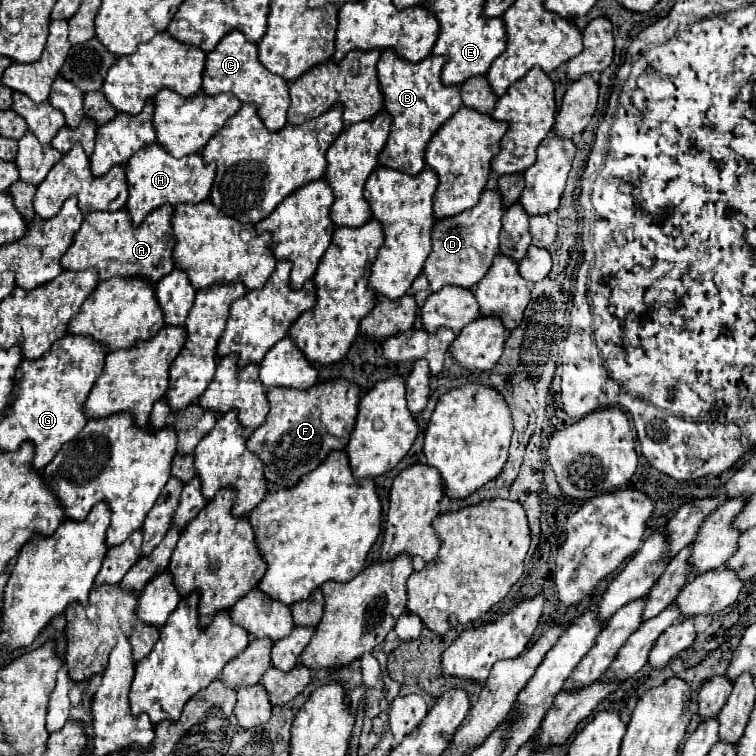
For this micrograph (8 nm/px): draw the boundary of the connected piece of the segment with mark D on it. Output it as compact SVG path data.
M484 190L478 204L472 210L466 210L454 218L446 218L434 224L432 228L432 252L424 262L424 274L430 282L430 288L442 290L444 286L460 286L474 290L476 284L484 278L492 266L494 256L498 254L498 234L502 226L502 198L498 192Z

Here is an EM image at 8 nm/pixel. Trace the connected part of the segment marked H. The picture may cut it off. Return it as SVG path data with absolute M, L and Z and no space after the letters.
M150 144L136 152L126 164L126 184L128 184L128 202L126 202L126 212L132 218L132 226L138 226L148 212L154 208L160 208L164 204L178 206L184 202L198 204L208 198L208 192L212 188L216 164L204 164L200 154L192 154L186 158L174 158L170 156L160 144Z

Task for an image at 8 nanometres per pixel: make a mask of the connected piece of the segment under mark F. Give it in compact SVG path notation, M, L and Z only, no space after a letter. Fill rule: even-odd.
M332 380L324 384L316 384L304 392L292 390L292 388L270 388L266 392L270 412L266 416L264 426L254 430L254 434L248 438L248 448L260 456L264 462L264 478L272 488L292 488L296 482L318 468L326 456L334 450L344 450L344 446L350 440L350 432L356 424L358 414L358 402L360 402L360 388L348 380Z

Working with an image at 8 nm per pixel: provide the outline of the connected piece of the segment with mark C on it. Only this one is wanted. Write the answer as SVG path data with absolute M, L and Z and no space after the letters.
M230 32L228 36L224 36L220 40L218 48L206 56L206 68L204 68L204 76L202 76L202 92L206 96L230 92L230 94L236 94L236 98L240 102L254 104L270 132L278 132L280 128L286 126L288 82L282 80L280 76L274 76L260 64L256 44L246 42L244 34L240 34L240 32Z

